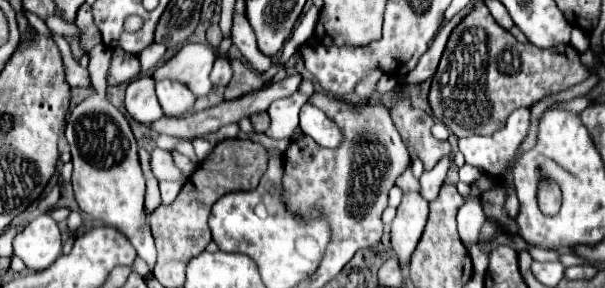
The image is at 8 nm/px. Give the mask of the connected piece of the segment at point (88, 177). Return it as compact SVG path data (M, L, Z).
M98 44L90 50L88 56L90 56L88 70L92 78L92 94L70 112L64 132L70 144L71 162L74 164L74 174L71 177L74 196L82 212L86 212L98 222L116 226L126 236L130 236L130 242L134 244L138 256L146 260L152 272L156 264L156 248L148 222L144 220L146 182L138 162L136 138L132 134L128 118L106 100L106 90L108 90L106 78L112 60L112 50L104 44Z

